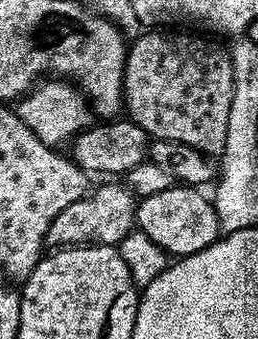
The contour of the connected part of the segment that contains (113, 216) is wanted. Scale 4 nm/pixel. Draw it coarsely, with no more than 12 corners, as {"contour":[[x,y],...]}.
{"contour":[[126,184],[99,185],[49,223],[46,244],[118,246],[136,228]]}

